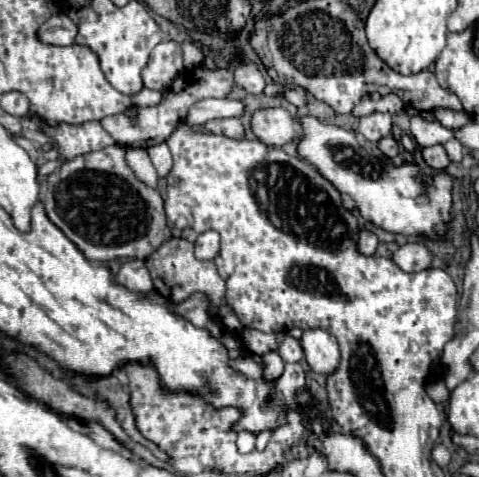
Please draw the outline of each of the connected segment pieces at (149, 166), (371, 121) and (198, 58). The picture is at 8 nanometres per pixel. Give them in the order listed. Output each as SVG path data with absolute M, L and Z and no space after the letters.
M127 148L126 160L139 181L143 181L143 183L149 185L149 187L157 187L159 175L157 175L157 169L153 167L153 163L151 163L151 159L149 159L146 149Z
M373 113L369 117L361 117L359 131L371 143L379 143L383 137L391 135L393 117L389 113Z
M183 41L181 47L183 47L183 65L185 65L187 69L203 63L203 53L201 53L191 41Z

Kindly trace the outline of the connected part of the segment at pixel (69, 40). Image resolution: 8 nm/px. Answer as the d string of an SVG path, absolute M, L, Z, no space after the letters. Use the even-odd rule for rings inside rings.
M55 13L39 27L39 39L49 45L73 45L77 37L77 25L67 13Z

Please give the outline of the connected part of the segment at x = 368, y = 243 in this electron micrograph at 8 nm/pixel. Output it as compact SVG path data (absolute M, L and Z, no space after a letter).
M363 229L363 231L359 233L359 251L361 251L363 255L373 255L375 249L377 249L377 245L379 245L379 239L377 239L375 233L371 233L371 231L367 231L367 229Z

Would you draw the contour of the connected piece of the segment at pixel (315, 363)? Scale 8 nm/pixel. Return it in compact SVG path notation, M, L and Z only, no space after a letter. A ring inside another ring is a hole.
M309 329L303 331L303 337L299 341L305 351L305 359L315 373L331 375L339 369L341 351L337 339L331 333L323 329Z

